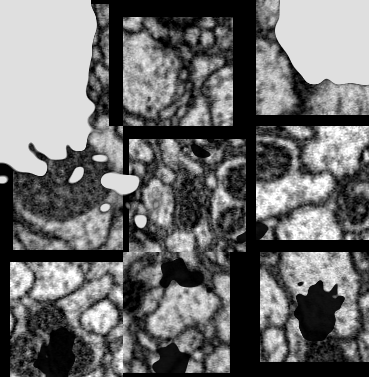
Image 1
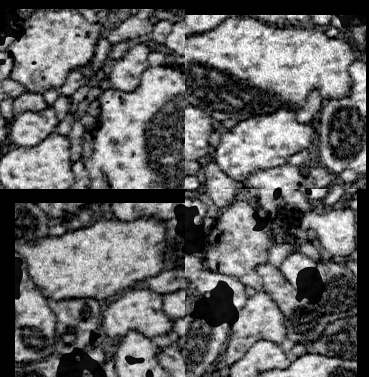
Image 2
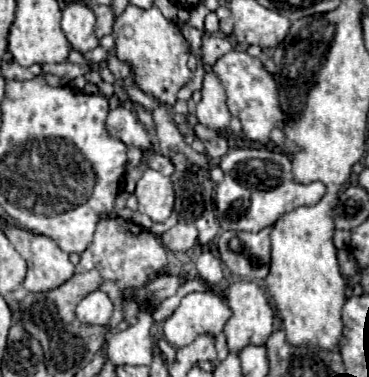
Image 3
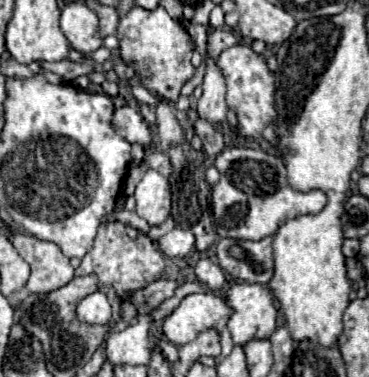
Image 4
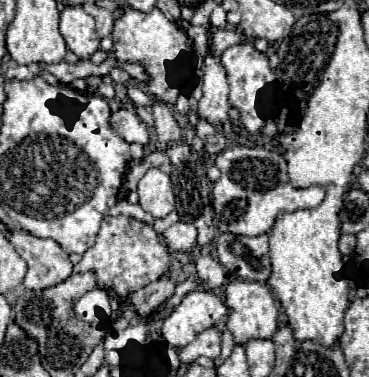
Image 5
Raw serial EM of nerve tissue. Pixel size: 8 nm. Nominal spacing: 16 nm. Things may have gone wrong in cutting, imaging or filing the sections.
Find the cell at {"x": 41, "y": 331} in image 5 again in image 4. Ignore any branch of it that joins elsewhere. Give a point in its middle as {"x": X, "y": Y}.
{"x": 68, "y": 345}

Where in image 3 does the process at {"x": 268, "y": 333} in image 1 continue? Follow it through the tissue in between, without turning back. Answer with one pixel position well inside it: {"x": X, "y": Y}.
{"x": 255, "y": 366}

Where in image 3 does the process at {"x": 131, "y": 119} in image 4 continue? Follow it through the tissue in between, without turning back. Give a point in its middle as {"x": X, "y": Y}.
{"x": 123, "y": 125}

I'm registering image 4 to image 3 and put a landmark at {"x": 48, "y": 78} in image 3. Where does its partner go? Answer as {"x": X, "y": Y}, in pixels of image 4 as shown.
{"x": 49, "y": 76}

